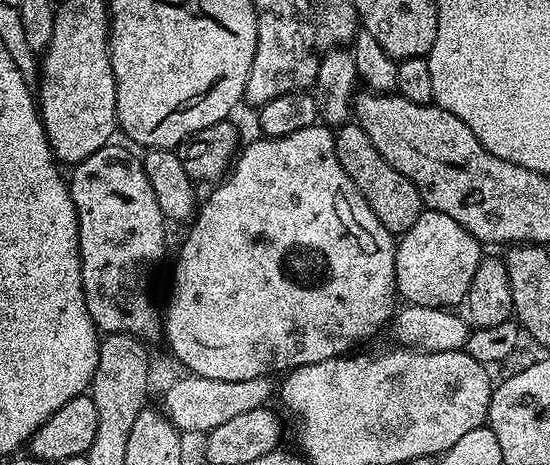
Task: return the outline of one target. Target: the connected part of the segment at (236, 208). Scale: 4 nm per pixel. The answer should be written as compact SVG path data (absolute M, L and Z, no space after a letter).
M318 122L295 134L257 138L254 144L240 149L231 171L216 185L209 197L204 197L191 223L189 233L181 244L177 265L173 268L173 289L169 292L169 305L163 308L163 340L169 343L173 356L185 367L186 373L203 378L215 378L223 382L243 382L247 378L269 376L273 372L288 373L305 364L323 362L332 356L348 353L352 344L373 336L381 327L388 325L395 315L397 279L395 278L395 254L397 245L394 233L388 232L375 218L371 206L359 194L355 182L347 178L339 158L335 154L334 133Z

